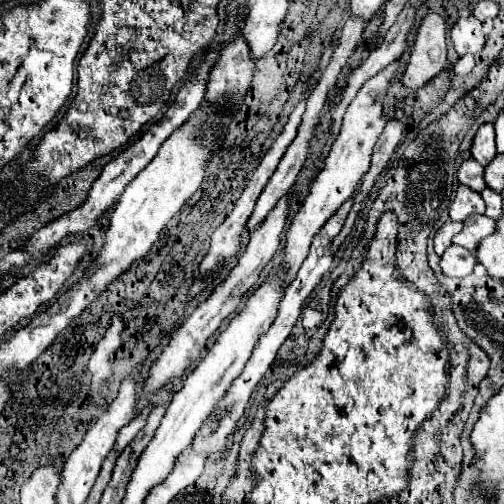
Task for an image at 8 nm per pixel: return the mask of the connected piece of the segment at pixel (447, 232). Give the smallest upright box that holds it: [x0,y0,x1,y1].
[434,222,462,256]

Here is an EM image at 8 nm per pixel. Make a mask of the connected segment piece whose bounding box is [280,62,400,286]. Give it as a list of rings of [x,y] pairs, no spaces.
[[[392,62],[392,66],[388,66],[374,78],[370,78],[360,88],[358,96],[350,102],[350,106],[344,114],[344,120],[342,120],[340,134],[338,134],[336,142],[332,144],[330,154],[326,158],[326,166],[314,178],[314,182],[310,186],[310,194],[302,202],[300,210],[294,214],[292,224],[288,228],[284,256],[280,262],[280,268],[284,270],[284,286],[288,286],[292,282],[292,278],[296,278],[296,272],[300,270],[304,258],[308,256],[308,246],[312,244],[314,234],[318,234],[318,230],[326,224],[326,220],[354,194],[354,190],[360,186],[362,176],[368,172],[370,158],[372,158],[372,146],[374,146],[376,138],[380,136],[380,130],[384,130],[384,126],[386,126],[386,116],[382,112],[386,88],[388,88],[390,80],[398,74],[398,68],[400,68],[400,64]]]

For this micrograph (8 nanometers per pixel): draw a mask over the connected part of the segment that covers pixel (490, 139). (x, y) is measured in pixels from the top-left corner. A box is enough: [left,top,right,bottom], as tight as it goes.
[470,124,496,166]

